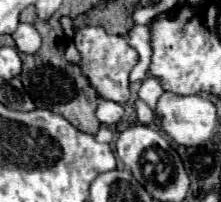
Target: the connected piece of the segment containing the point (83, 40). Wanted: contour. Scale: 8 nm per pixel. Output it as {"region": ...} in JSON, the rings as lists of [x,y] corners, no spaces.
{"region":[[[86,26],[86,28],[76,30],[74,44],[78,52],[82,54],[82,70],[92,82],[92,86],[98,90],[98,94],[106,100],[114,100],[120,104],[128,102],[130,98],[128,76],[130,76],[130,70],[138,62],[138,52],[128,44],[128,40],[122,36],[112,36],[100,26]]]}

